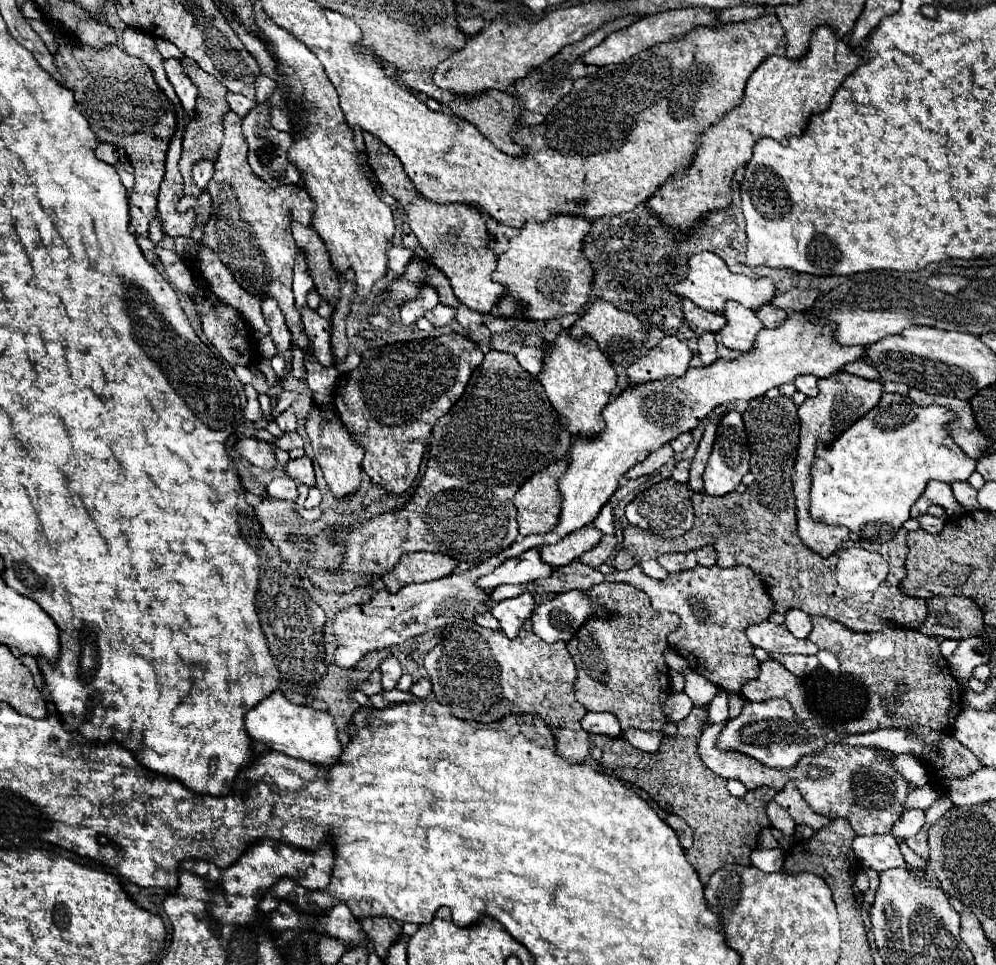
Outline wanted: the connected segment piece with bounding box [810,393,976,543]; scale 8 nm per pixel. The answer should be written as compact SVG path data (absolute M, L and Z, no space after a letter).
M884 393L878 405L830 447L816 449L810 515L830 525L844 525L862 539L868 529L868 539L890 541L930 479L954 483L974 473L976 461L966 457L950 437L948 427L954 419L948 407L918 407L906 395Z

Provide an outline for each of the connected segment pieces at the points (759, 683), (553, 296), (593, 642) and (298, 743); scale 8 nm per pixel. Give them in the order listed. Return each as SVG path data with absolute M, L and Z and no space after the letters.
M768 659L760 663L758 679L742 687L742 695L748 701L766 701L782 697L790 701L792 709L800 719L814 719L804 703L804 687L796 675L792 675L780 661Z
M554 213L544 223L528 219L520 229L520 235L510 239L506 253L498 257L498 267L492 279L508 285L506 297L488 315L488 319L508 317L516 307L526 305L526 317L530 319L560 319L568 313L580 313L580 309L590 301L594 269L584 255L584 237L590 233L592 223L582 215L562 215Z
M604 581L592 587L588 595L616 611L616 615L586 621L572 641L566 643L578 669L578 703L588 711L614 713L622 731L660 731L666 723L662 707L670 695L670 675L664 663L664 649L668 649L666 637L680 627L680 617L658 617L646 593L626 583Z
M274 691L274 695L266 697L252 711L248 711L244 723L248 735L254 741L260 741L272 751L284 753L288 757L314 763L322 769L330 769L342 755L342 743L338 739L338 727L334 723L334 717L328 711L316 711L306 705L292 705L280 691Z

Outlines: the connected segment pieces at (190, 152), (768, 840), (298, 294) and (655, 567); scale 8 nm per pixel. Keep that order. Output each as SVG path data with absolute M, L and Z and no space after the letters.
M184 57L182 59L182 67L186 69L186 75L190 75L190 79L196 83L200 95L198 95L198 105L196 105L196 111L198 111L198 119L190 119L186 131L184 131L184 141L182 141L182 159L180 159L180 173L184 177L184 195L192 195L192 197L198 197L202 191L198 189L198 185L194 183L192 179L192 167L196 161L200 159L210 159L214 161L218 157L218 149L222 145L222 133L224 133L224 127L222 127L222 119L224 115L228 113L228 103L226 103L226 93L228 89L218 81L214 79L212 75L208 75L206 71L202 71L192 59Z
M770 828L763 829L758 837L758 846L765 849L779 847L778 841L773 837Z
M298 257L296 267L294 267L294 297L296 297L296 307L302 309L306 305L306 295L314 287L312 277L308 275L306 269L306 259Z
M656 559L640 563L640 569L642 569L642 573L646 573L652 579L666 579L668 577L668 571L664 571L664 567L660 567L660 563Z

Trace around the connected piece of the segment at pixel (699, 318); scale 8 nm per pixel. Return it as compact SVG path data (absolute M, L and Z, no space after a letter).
M684 299L684 301L682 301L682 309L684 309L684 319L686 319L688 327L690 327L696 335L718 333L718 331L726 325L726 317L724 317L724 315L702 311L702 309L700 309L698 305L694 305L690 299Z

